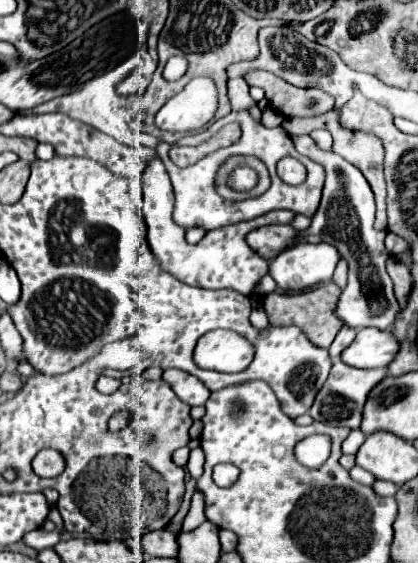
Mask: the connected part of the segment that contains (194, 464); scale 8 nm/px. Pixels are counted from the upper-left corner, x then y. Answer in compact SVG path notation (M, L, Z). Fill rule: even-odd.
M191 440L188 444L190 455L186 465L191 477L197 480L204 472L205 454L200 446L200 440Z

